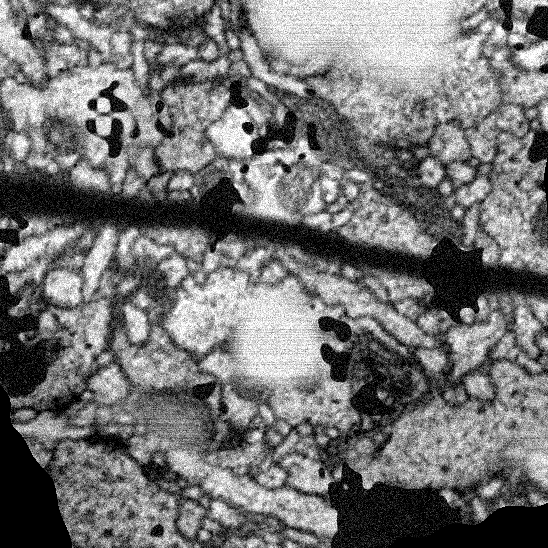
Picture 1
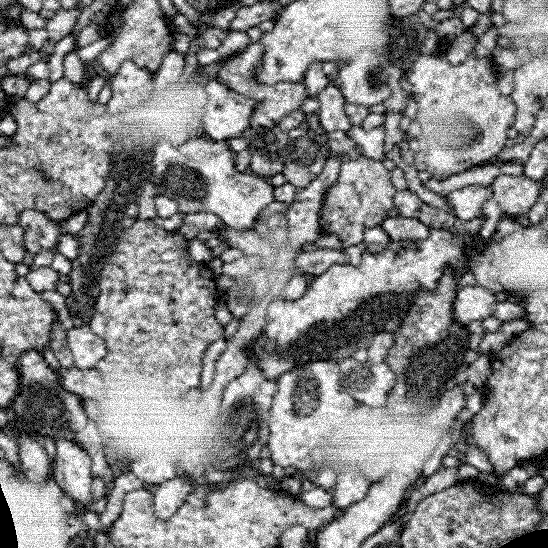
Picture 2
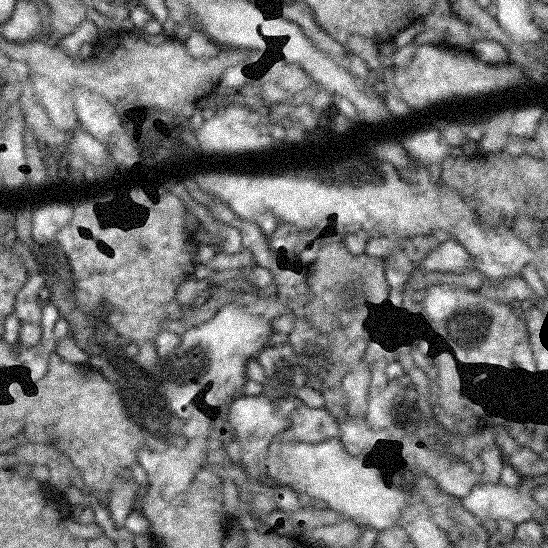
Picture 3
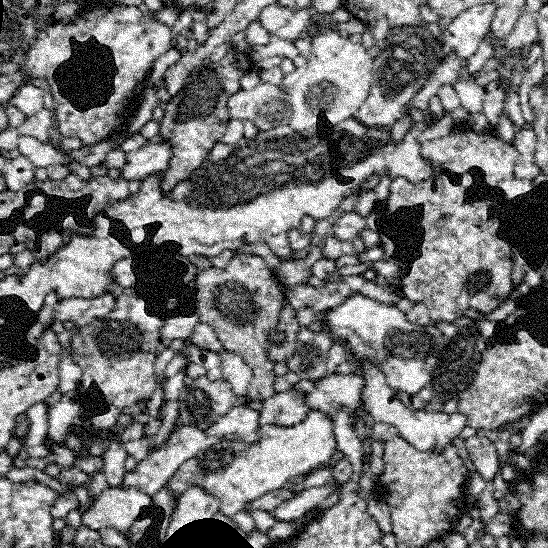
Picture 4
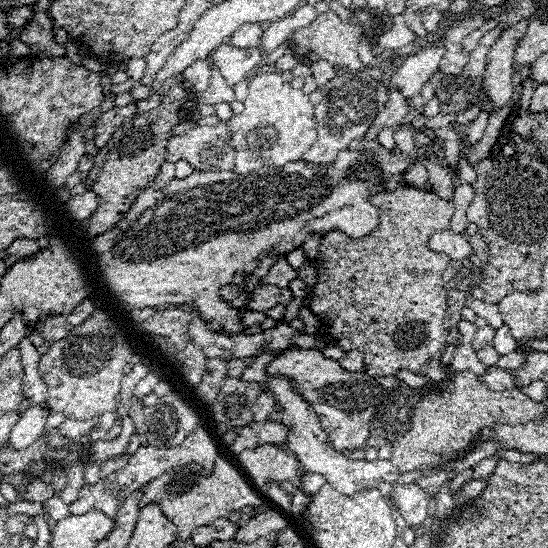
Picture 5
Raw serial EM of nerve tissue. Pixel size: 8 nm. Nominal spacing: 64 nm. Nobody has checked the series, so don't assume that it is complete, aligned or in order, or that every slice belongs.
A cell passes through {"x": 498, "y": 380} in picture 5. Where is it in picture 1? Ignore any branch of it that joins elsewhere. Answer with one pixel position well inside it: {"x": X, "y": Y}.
{"x": 447, "y": 139}

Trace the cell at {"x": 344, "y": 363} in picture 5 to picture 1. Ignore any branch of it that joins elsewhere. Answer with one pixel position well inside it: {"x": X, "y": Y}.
{"x": 329, "y": 186}

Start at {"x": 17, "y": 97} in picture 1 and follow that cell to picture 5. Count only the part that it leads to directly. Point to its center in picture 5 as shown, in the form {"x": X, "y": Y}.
{"x": 193, "y": 500}

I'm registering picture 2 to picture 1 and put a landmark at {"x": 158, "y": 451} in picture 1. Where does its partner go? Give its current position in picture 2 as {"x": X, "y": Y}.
{"x": 468, "y": 379}

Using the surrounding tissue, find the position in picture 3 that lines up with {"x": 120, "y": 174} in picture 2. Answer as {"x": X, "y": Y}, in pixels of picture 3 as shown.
{"x": 132, "y": 391}

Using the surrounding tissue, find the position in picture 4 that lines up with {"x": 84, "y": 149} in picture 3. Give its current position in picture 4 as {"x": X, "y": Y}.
{"x": 483, "y": 64}

